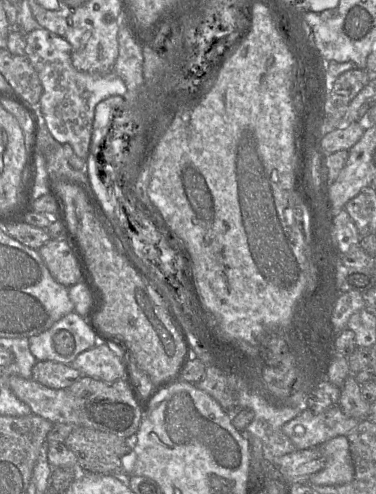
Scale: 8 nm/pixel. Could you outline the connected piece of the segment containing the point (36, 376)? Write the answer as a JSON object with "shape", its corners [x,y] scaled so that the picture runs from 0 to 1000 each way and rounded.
{"shape":[[[98,731],[85,745],[85,767],[138,787],[181,787],[215,763],[184,737],[146,731]]]}

